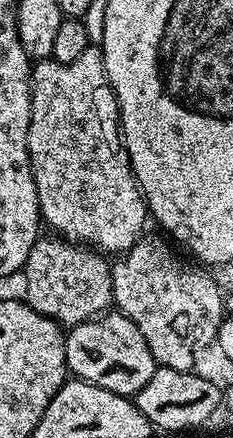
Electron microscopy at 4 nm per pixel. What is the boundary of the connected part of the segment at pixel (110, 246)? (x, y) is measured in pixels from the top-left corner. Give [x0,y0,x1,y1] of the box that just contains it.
[27,47,149,255]

